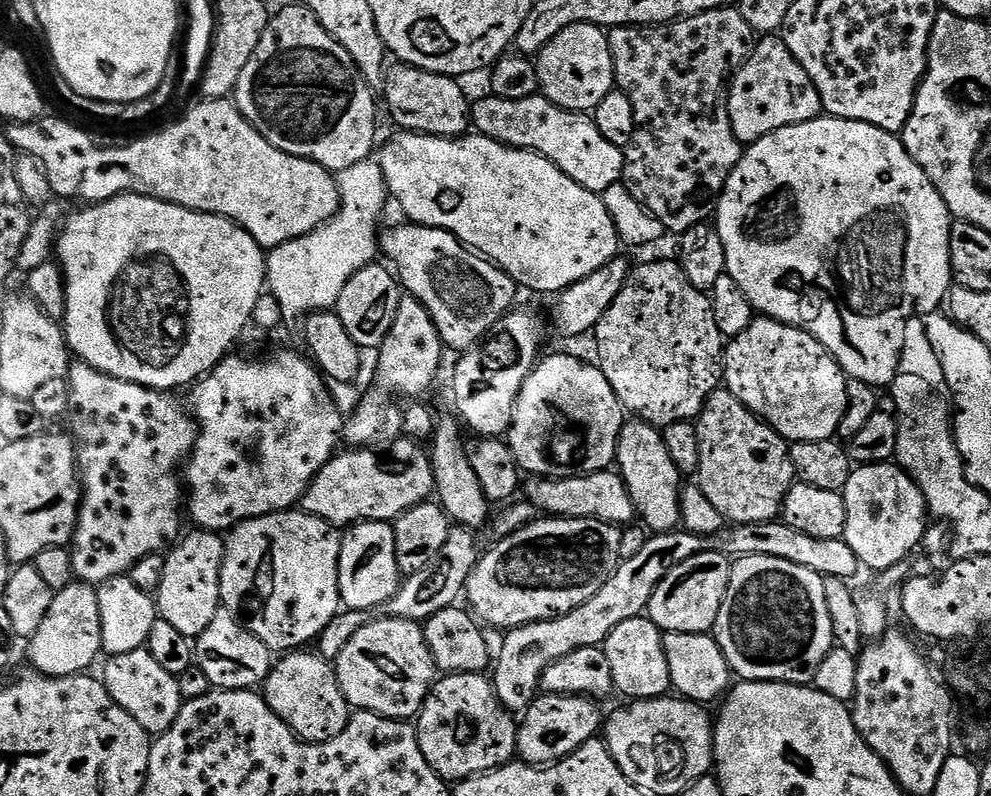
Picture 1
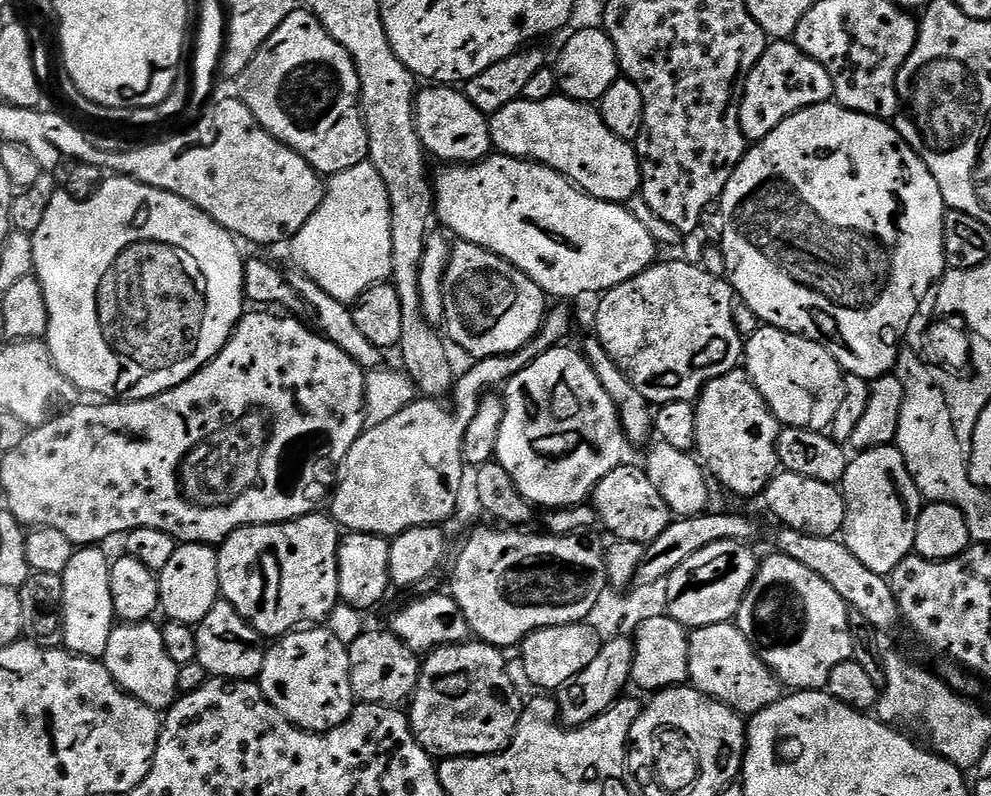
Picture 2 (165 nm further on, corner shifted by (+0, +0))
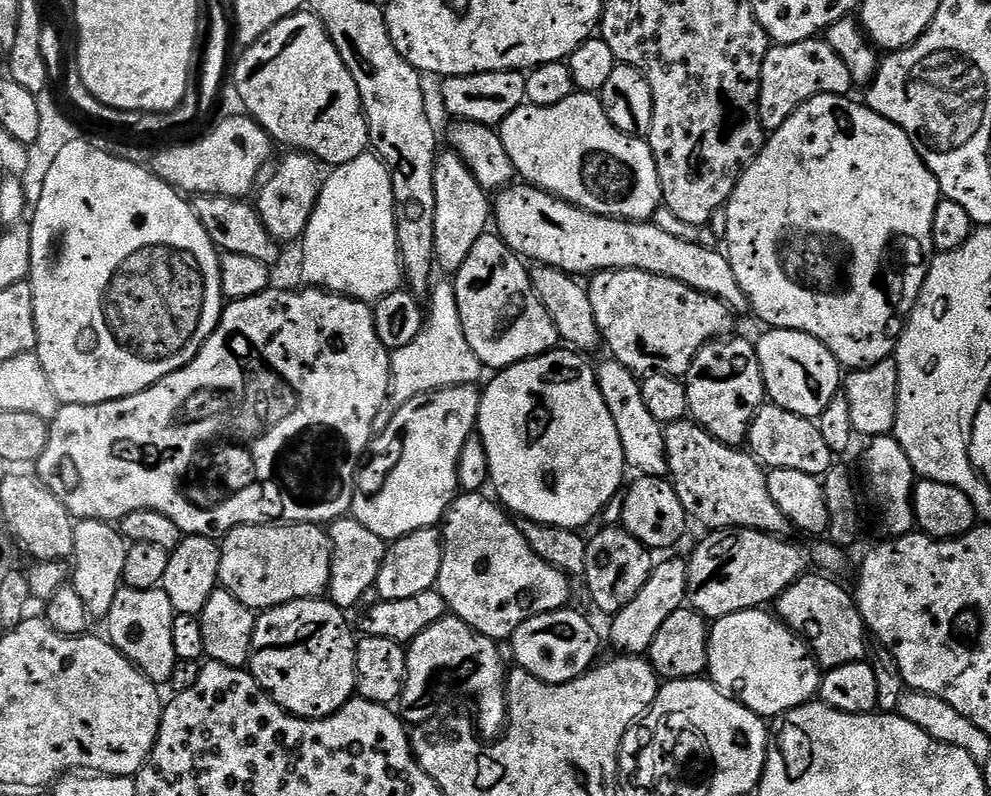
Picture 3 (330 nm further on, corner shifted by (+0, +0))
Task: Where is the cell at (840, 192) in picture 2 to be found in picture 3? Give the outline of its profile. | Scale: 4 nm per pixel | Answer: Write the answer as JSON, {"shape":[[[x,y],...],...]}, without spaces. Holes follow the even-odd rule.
{"shape":[[[822,94],[815,96],[806,101],[802,106],[798,106],[798,110],[794,110],[794,114],[790,114],[790,118],[786,118],[786,122],[782,122],[782,126],[778,126],[778,130],[771,133],[764,141],[764,148],[758,154],[758,158],[754,158],[754,162],[740,176],[740,180],[734,186],[732,196],[728,199],[726,205],[726,213],[728,217],[724,220],[724,236],[728,239],[728,248],[726,247],[726,255],[730,266],[734,270],[734,278],[738,278],[738,286],[742,286],[742,294],[746,294],[749,309],[758,319],[768,328],[789,328],[790,330],[798,330],[810,334],[814,338],[818,338],[818,342],[822,342],[830,350],[830,354],[834,354],[834,358],[848,370],[858,368],[868,368],[872,364],[877,364],[883,360],[889,359],[896,351],[896,341],[899,340],[901,332],[904,331],[905,323],[912,314],[912,308],[916,305],[918,294],[922,290],[922,286],[926,282],[926,274],[928,273],[928,265],[932,263],[934,249],[932,247],[932,227],[934,226],[934,210],[940,205],[942,193],[938,182],[934,178],[934,174],[926,166],[926,162],[922,162],[922,158],[918,154],[918,150],[910,142],[910,138],[904,131],[900,129],[894,122],[890,122],[886,118],[882,118],[875,110],[868,107],[867,103],[860,102],[855,104],[852,98],[848,96],[835,96],[834,94]]]}

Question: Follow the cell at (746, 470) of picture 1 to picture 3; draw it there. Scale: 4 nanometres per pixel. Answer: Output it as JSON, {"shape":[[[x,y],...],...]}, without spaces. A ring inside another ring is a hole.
{"shape":[[[721,338],[700,347],[686,377],[686,394],[688,411],[695,423],[703,426],[709,434],[722,443],[740,446],[748,439],[748,426],[756,417],[756,412],[766,403],[766,393],[755,343],[751,339],[749,341],[732,339]]]}

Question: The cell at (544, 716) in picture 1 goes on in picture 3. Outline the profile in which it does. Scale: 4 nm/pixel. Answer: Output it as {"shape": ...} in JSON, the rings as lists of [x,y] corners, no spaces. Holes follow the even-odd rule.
{"shape":[[[682,559],[664,560],[655,565],[652,576],[638,590],[634,602],[630,602],[621,612],[615,613],[612,620],[612,644],[615,651],[630,656],[640,656],[647,653],[648,648],[654,642],[654,634],[658,634],[662,622],[670,618],[674,610],[685,607],[688,595],[688,565]]]}

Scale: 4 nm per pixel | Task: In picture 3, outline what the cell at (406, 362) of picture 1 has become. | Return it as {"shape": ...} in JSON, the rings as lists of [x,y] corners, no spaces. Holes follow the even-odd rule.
{"shape":[[[444,150],[436,157],[434,170],[434,254],[435,267],[444,274],[454,274],[466,262],[474,242],[489,231],[494,208],[490,203],[489,193],[470,174],[466,162],[457,152]],[[448,272],[448,273],[446,273]]]}

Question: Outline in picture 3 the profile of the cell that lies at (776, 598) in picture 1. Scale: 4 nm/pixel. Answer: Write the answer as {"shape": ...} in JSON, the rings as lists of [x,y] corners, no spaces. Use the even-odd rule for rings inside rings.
{"shape":[[[805,574],[795,580],[781,594],[780,599],[775,601],[775,615],[784,621],[787,628],[803,637],[821,669],[827,670],[863,661],[870,644],[869,641],[864,641],[864,620],[860,617],[853,593],[828,580],[832,578],[827,575],[815,575]]]}

